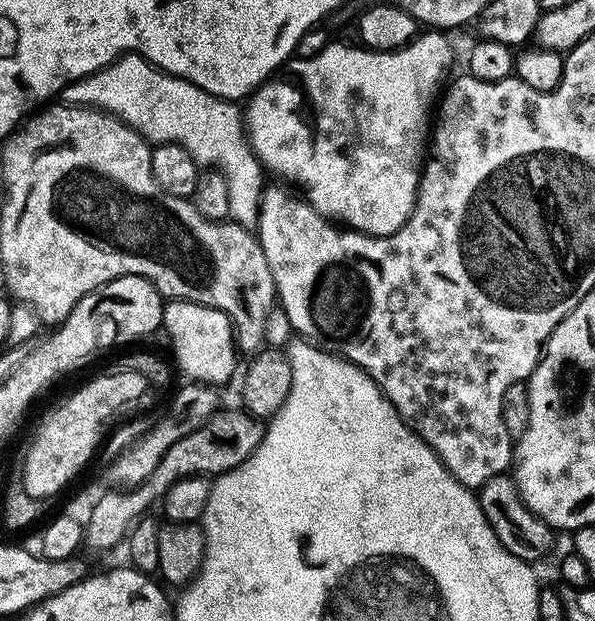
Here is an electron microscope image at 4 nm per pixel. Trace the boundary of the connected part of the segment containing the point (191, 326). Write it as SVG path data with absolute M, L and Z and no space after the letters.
M187 301L168 302L163 313L164 330L171 335L175 351L176 366L188 376L187 379L198 384L212 387L224 387L235 375L239 365L239 349L237 334L231 317L216 309L206 308L204 305L190 304Z

